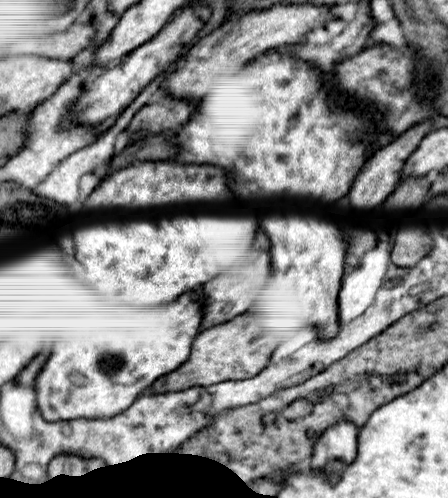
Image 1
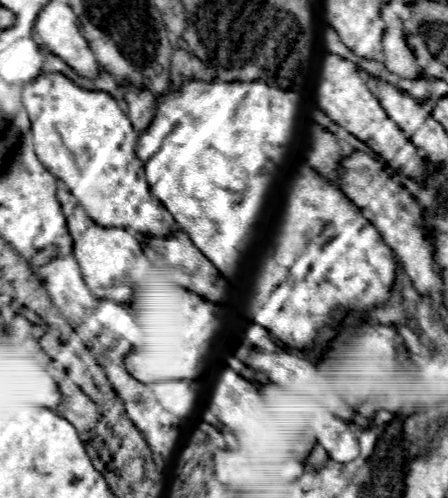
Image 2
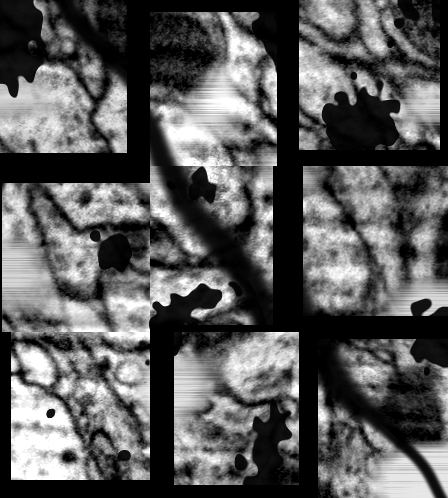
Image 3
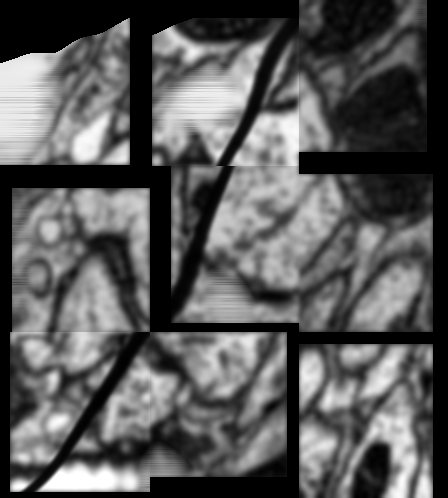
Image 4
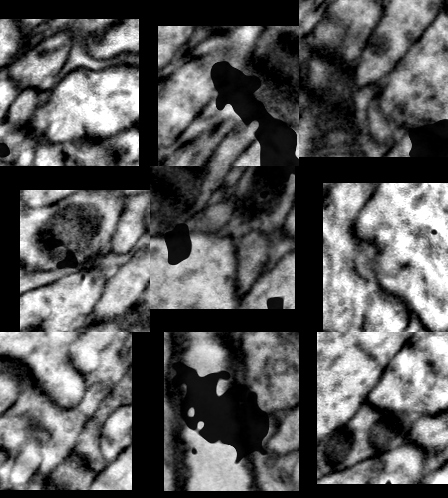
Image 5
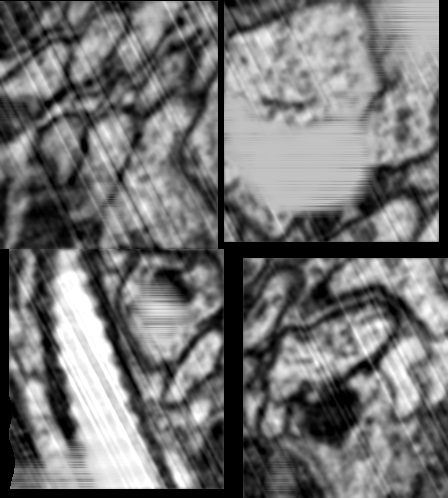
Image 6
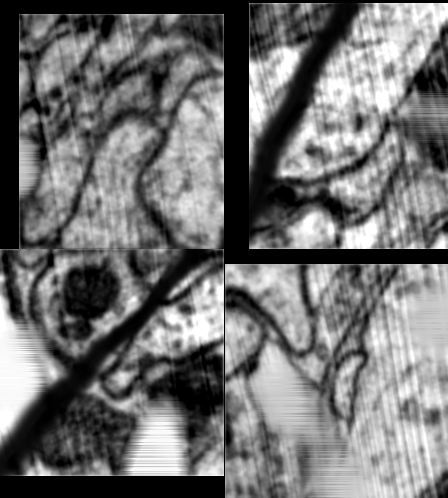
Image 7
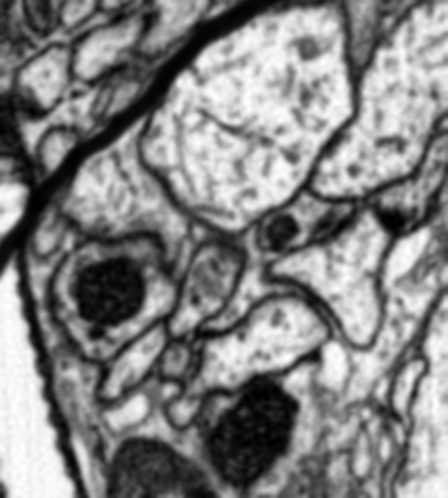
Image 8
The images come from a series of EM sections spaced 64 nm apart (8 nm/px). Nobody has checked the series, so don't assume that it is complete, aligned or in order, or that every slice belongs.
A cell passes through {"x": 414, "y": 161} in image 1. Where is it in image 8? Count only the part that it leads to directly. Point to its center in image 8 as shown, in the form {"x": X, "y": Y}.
{"x": 134, "y": 363}

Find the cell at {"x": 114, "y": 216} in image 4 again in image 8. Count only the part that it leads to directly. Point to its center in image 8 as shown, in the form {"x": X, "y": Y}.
{"x": 339, "y": 274}

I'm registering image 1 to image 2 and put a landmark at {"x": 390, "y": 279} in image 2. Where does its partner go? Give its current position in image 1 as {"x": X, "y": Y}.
{"x": 279, "y": 63}

